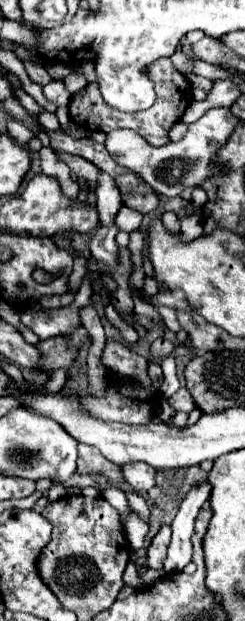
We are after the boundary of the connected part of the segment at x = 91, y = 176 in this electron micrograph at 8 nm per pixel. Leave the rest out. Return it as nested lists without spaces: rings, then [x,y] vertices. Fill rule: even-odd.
[[[58,152],[58,154],[60,154],[60,160],[62,160],[64,164],[68,164],[68,168],[70,168],[76,176],[88,180],[90,192],[94,192],[94,190],[96,190],[96,184],[98,184],[100,170],[98,170],[92,162],[84,160],[84,158],[80,158],[80,156],[72,156],[72,154],[66,154],[66,152]]]

